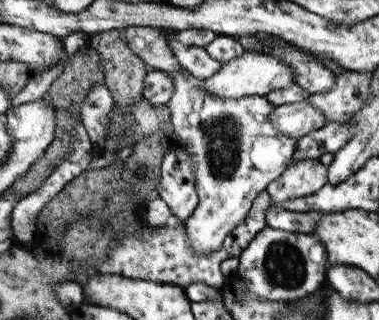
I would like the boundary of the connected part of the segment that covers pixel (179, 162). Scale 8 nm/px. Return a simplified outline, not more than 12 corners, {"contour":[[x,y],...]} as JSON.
{"contour":[[166,152],[160,197],[186,221],[199,203],[190,153]]}

